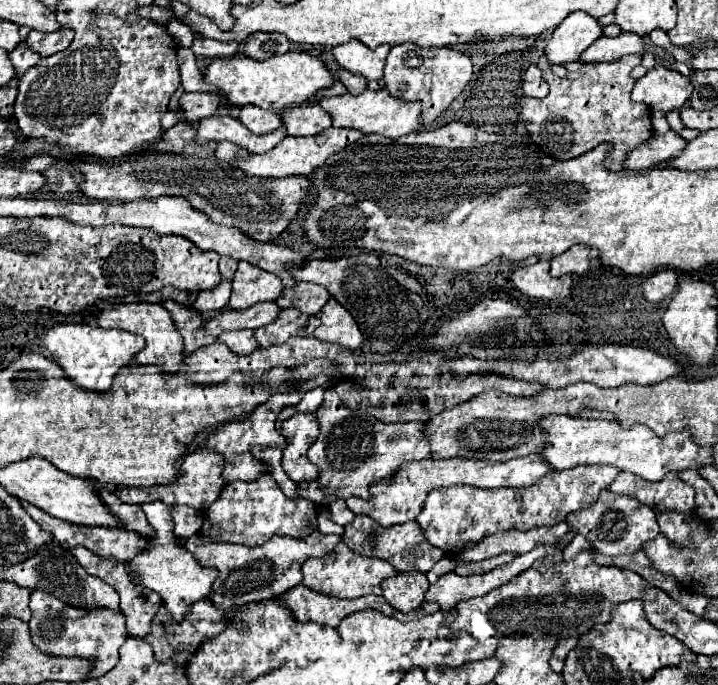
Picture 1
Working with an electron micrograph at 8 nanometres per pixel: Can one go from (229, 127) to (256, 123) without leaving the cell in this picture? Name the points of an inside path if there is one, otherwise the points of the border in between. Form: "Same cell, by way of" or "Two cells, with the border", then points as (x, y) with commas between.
Two cells, with the border (239, 119), (252, 134), (258, 136), (269, 134), (282, 127)

